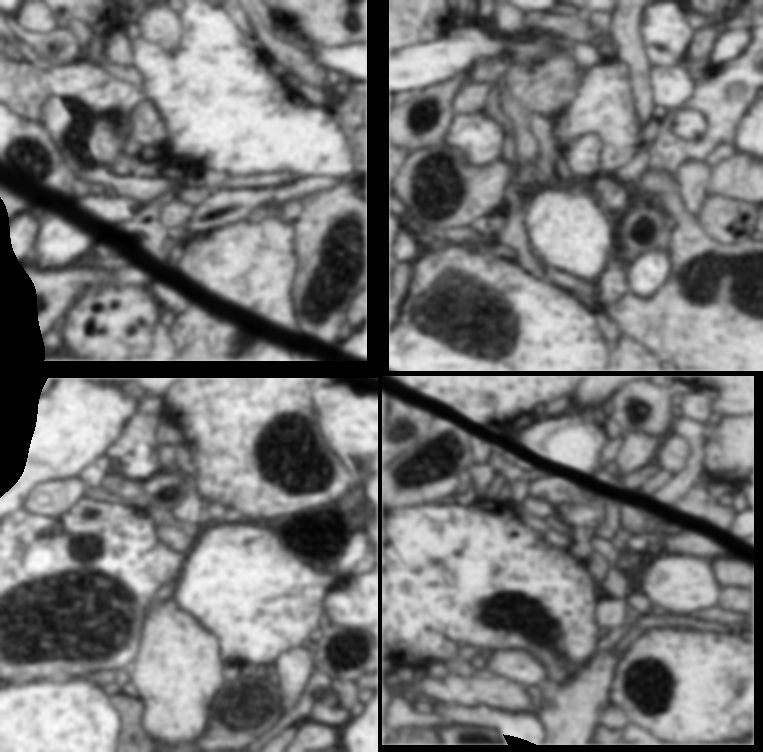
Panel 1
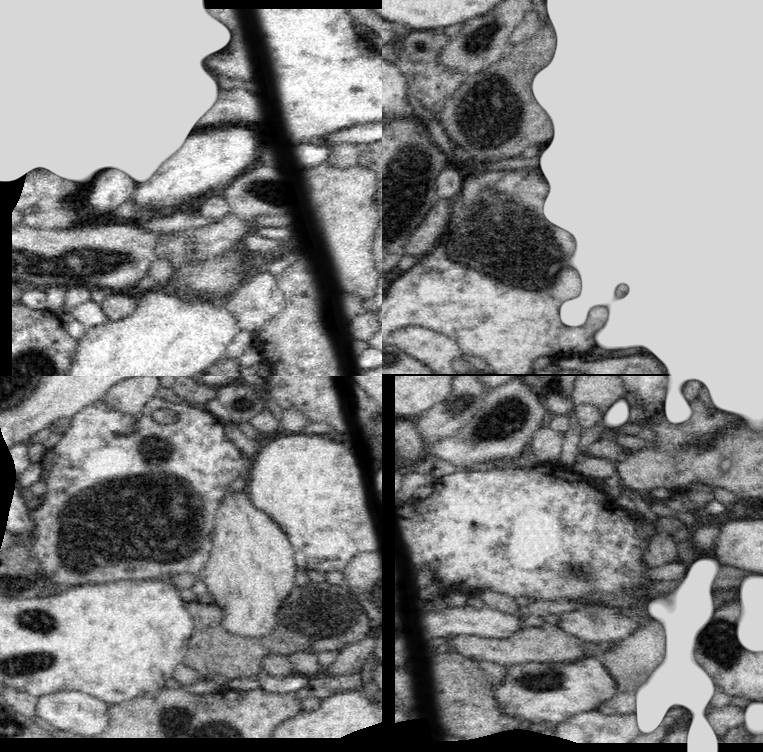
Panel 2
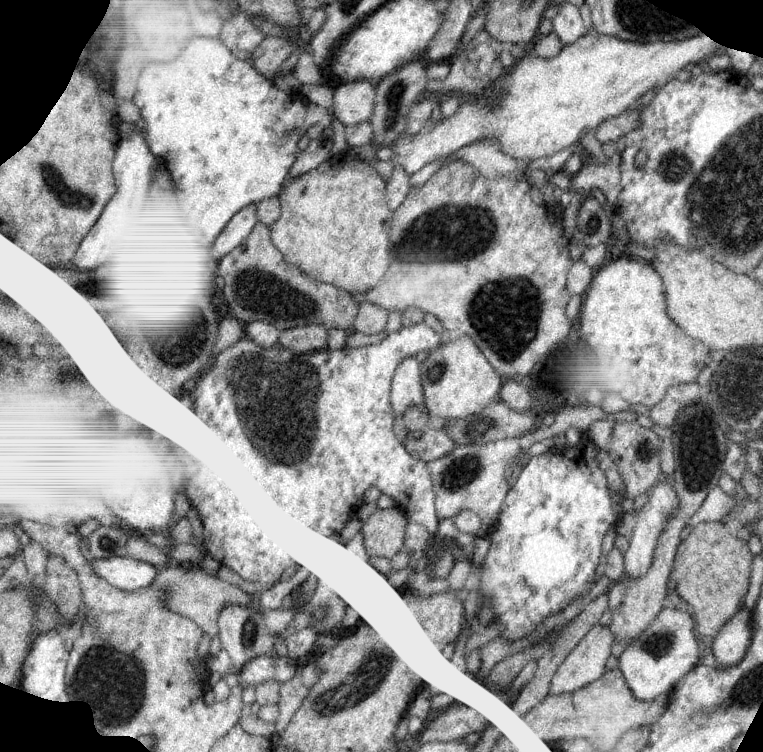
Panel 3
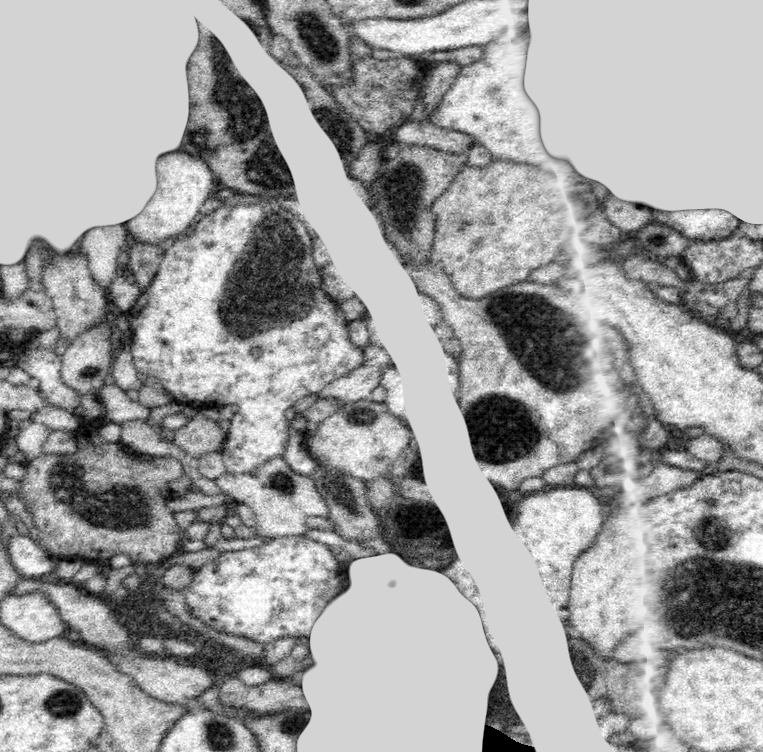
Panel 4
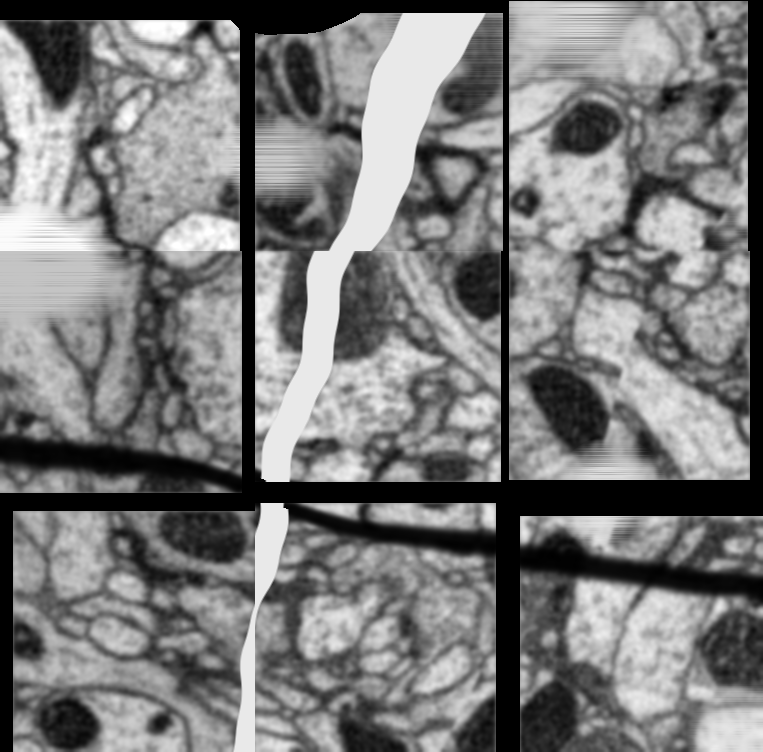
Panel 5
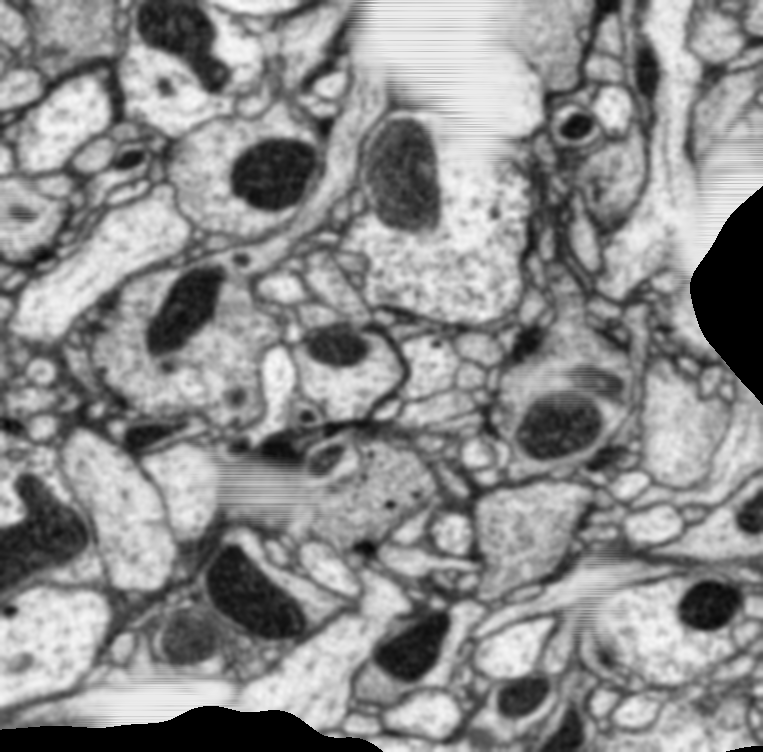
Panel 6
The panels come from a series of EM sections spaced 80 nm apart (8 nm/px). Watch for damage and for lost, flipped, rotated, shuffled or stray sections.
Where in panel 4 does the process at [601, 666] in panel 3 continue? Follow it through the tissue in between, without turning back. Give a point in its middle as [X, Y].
[169, 680]

